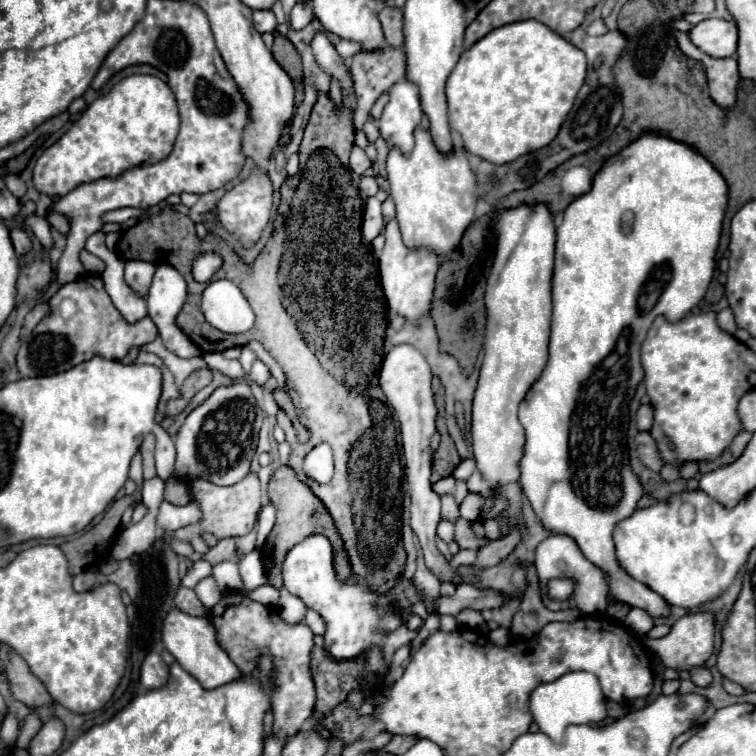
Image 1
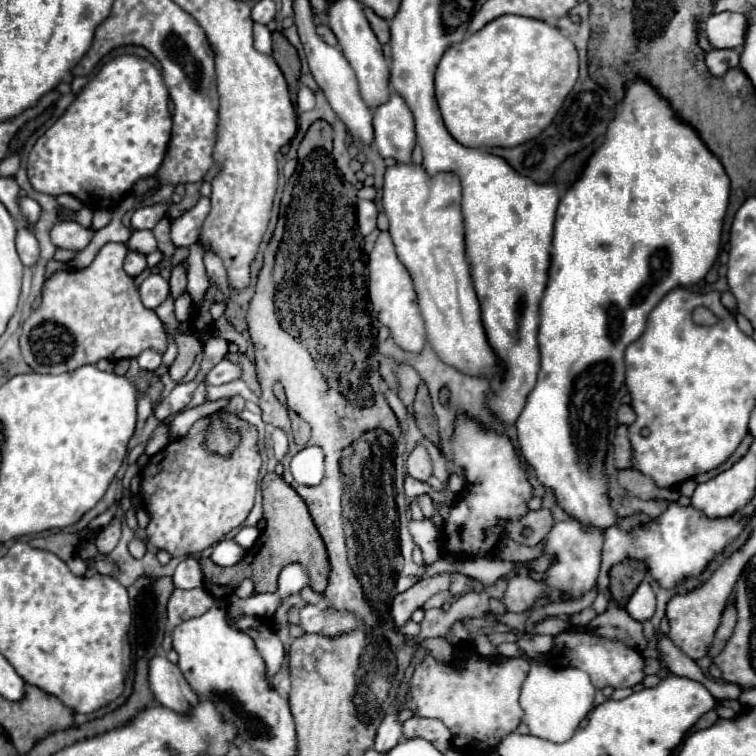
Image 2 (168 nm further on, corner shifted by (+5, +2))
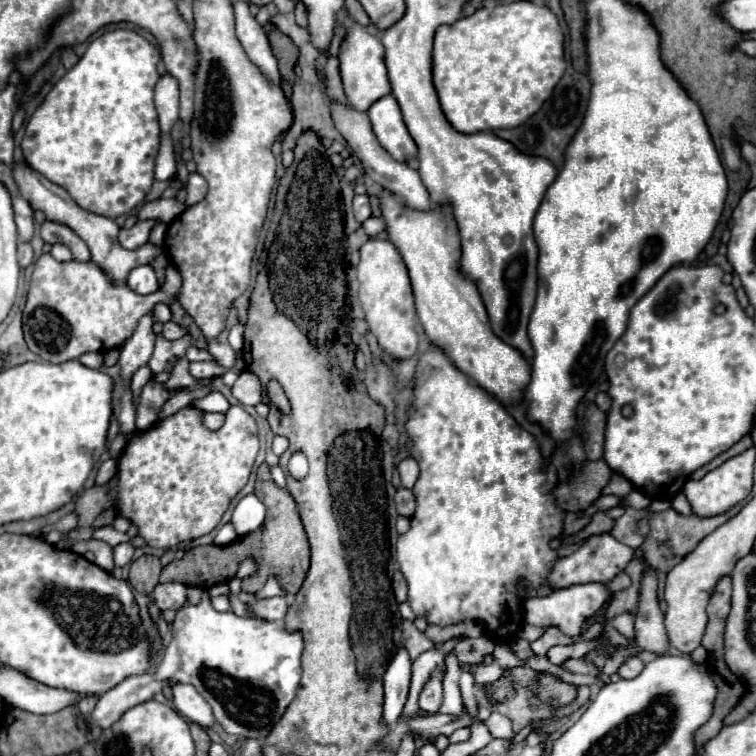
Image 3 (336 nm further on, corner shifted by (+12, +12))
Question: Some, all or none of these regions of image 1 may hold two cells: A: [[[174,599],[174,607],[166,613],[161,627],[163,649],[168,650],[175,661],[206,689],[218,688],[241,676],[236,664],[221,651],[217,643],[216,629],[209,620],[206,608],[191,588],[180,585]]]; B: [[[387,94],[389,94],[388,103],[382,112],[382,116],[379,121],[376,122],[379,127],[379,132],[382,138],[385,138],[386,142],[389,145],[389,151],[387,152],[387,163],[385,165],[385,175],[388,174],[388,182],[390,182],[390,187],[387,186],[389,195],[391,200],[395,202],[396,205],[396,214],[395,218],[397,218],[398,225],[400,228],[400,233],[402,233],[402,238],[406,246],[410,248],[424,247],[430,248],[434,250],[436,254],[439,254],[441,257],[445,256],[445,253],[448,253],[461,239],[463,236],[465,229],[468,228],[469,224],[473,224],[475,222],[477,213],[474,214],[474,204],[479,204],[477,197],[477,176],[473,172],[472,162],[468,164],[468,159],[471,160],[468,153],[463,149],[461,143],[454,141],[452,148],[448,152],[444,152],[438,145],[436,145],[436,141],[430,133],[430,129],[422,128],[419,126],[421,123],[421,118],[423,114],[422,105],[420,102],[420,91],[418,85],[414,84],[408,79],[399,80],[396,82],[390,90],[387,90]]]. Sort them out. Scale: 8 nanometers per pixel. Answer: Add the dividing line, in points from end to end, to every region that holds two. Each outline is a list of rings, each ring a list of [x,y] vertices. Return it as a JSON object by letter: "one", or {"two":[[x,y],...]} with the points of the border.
{"A":{"two":[[174,607],[185,613],[206,617]]},"B":{"two":[[418,124],[413,131],[414,143],[407,155],[395,145],[389,147]]}}

